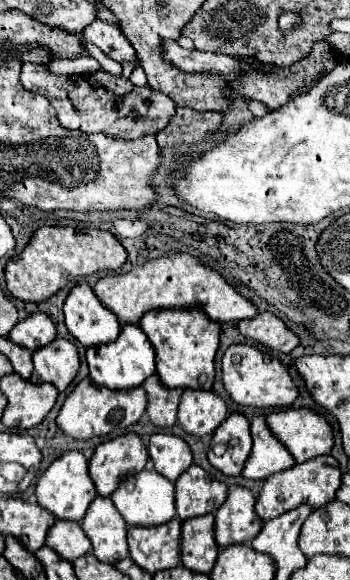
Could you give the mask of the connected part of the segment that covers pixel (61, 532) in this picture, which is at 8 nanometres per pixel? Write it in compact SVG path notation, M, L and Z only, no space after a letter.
M56 520L56 524L48 532L46 546L52 548L64 560L74 562L76 558L84 556L90 550L90 540L86 538L78 522Z

